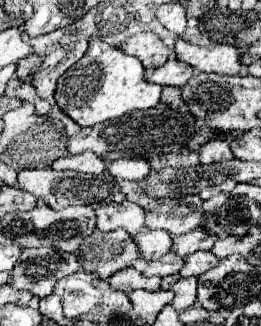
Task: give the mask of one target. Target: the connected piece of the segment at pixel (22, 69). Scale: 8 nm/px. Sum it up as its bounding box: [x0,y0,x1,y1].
[17,55,41,81]

